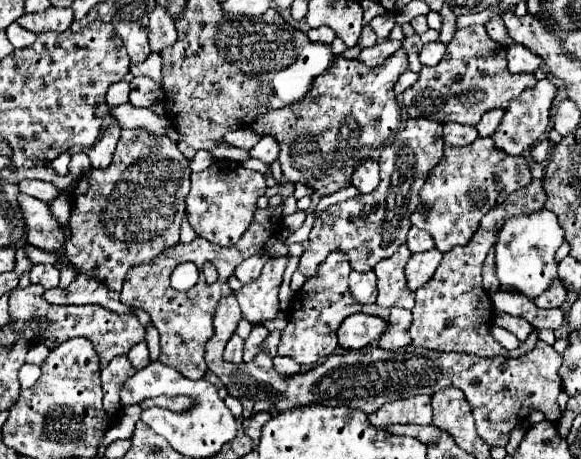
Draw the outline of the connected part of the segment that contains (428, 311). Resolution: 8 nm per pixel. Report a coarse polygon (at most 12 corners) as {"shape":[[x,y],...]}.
{"shape":[[539,179],[487,213],[415,293],[415,347],[517,359],[491,337],[481,269],[501,225],[545,203]]}

